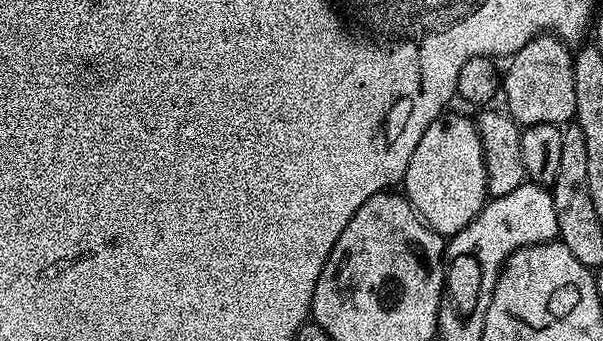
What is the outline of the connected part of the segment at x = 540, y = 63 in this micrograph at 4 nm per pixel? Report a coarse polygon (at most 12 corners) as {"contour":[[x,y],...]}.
{"contour":[[551,33],[507,60],[502,100],[524,127],[576,117],[573,52]]}

